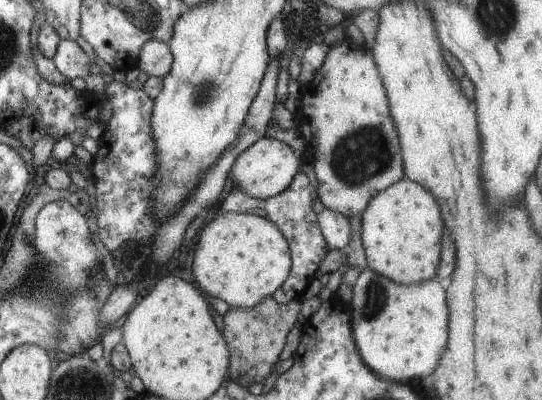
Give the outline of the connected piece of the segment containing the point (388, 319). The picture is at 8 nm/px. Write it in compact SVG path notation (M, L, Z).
M367 267L360 272L347 307L356 350L371 373L400 384L430 375L447 342L448 308L442 288L436 280L406 286L394 284Z

